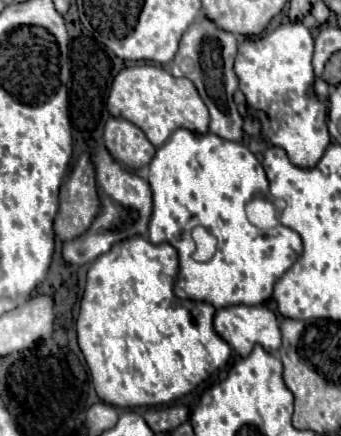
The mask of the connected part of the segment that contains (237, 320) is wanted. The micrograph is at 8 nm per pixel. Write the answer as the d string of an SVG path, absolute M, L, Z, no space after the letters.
M229 306L215 312L215 332L229 344L239 356L247 356L255 344L261 344L267 352L279 350L281 332L277 316L265 306Z

